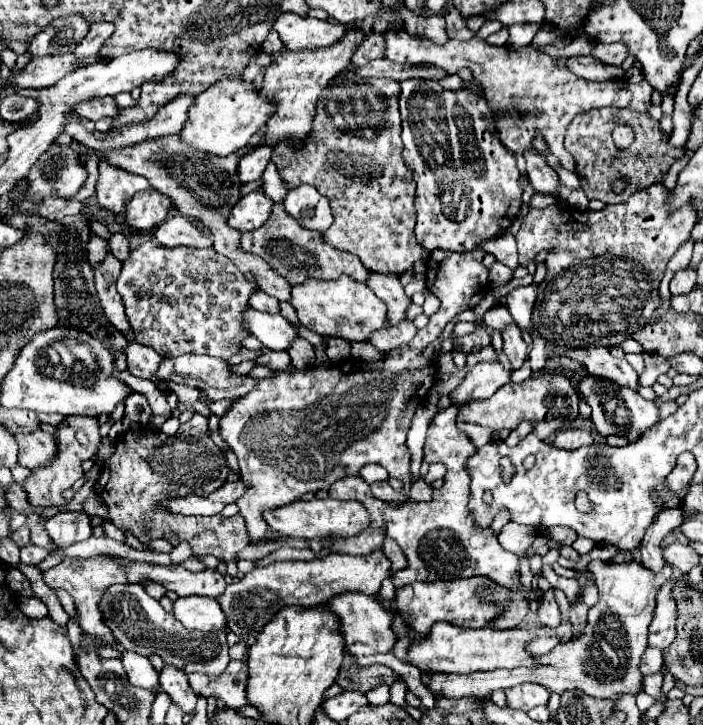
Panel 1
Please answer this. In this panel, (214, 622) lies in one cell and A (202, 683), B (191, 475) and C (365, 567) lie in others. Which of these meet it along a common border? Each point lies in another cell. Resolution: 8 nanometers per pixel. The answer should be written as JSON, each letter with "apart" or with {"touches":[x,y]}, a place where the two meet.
{"A":"apart","B":"apart","C":{"touches":[223,612]}}

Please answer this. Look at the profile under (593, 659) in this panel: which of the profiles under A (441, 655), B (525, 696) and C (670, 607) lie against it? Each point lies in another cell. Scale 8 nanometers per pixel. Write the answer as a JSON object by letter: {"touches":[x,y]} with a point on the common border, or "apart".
{"A":{"touches":[484,670]},"B":{"touches":[530,682]},"C":{"touches":[653,611]}}

